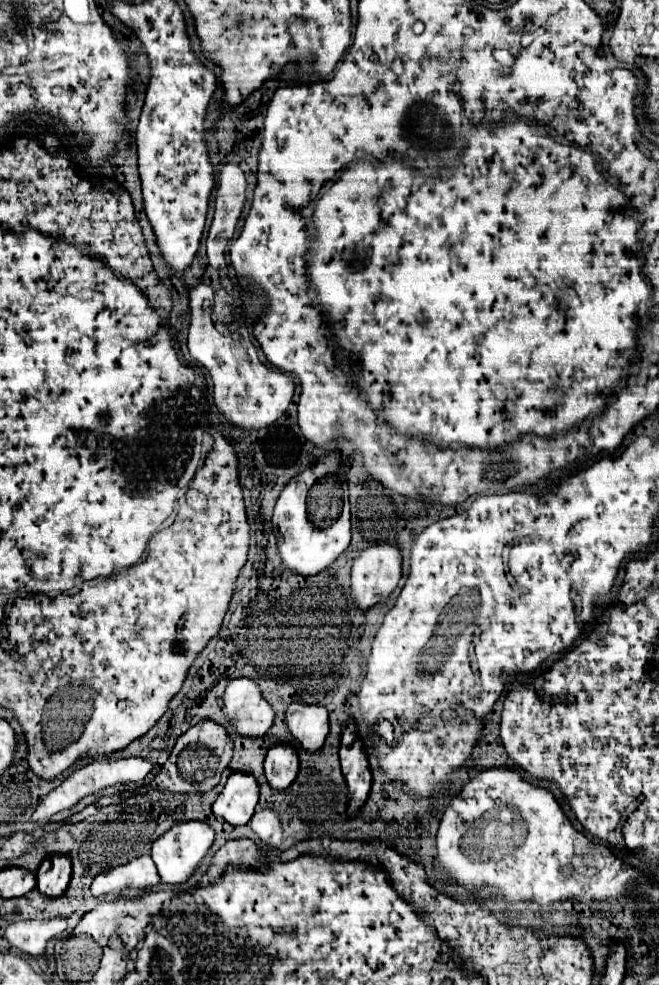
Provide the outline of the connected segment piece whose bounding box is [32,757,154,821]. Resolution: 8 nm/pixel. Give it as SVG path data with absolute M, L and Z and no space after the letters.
M124 757L124 759L102 759L102 761L92 761L84 767L80 767L78 771L74 771L70 777L66 777L54 791L50 791L36 807L36 811L32 813L34 821L40 819L48 819L50 815L62 811L62 809L70 809L72 805L76 805L82 797L94 793L94 791L102 791L106 787L114 787L116 783L138 783L142 781L150 771L152 771L152 761L142 759L142 757Z

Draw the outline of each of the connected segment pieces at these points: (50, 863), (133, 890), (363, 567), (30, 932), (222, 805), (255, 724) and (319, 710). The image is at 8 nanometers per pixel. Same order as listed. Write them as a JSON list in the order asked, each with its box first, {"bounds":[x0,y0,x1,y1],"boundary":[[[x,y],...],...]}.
[{"bounds":[36,855,72,897],"boundary":[[[46,855],[46,859],[40,863],[36,871],[38,891],[42,891],[48,897],[64,895],[70,883],[70,873],[72,863],[68,855]]]},{"bounds":[90,855,158,897],"boundary":[[[142,855],[126,865],[118,865],[106,873],[98,873],[92,879],[90,891],[94,897],[98,895],[138,895],[154,885],[158,885],[158,871],[150,855]]]},{"bounds":[352,543,402,611],"boundary":[[[396,543],[372,545],[354,561],[352,595],[362,611],[388,599],[402,577],[402,553]]]},{"bounds":[6,919,66,957],"boundary":[[[48,919],[48,921],[18,921],[8,925],[6,939],[12,947],[38,957],[44,953],[46,943],[60,935],[66,929],[66,919]]]},{"bounds":[212,773,260,825],"boundary":[[[232,773],[226,787],[212,805],[212,811],[216,817],[226,819],[230,825],[246,825],[254,815],[258,793],[260,787],[254,775]]]},{"bounds":[224,677,276,737],"boundary":[[[246,677],[228,683],[224,711],[236,721],[236,731],[246,737],[262,737],[276,717],[270,703],[262,697],[260,687]]]},{"bounds":[286,703,328,751],"boundary":[[[290,703],[286,711],[286,723],[300,747],[306,751],[318,751],[328,735],[328,711],[322,705]]]}]

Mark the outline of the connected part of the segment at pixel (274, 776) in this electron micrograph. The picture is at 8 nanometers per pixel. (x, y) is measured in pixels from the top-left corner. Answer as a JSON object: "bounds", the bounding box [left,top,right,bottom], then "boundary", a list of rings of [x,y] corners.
{"bounds":[264,743,300,789],"boundary":[[[280,743],[268,751],[266,761],[264,761],[264,771],[266,771],[266,779],[270,787],[274,789],[290,787],[290,783],[298,775],[298,769],[300,769],[300,761],[292,745]]]}

